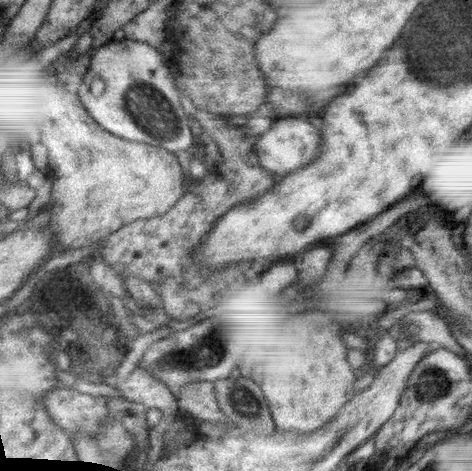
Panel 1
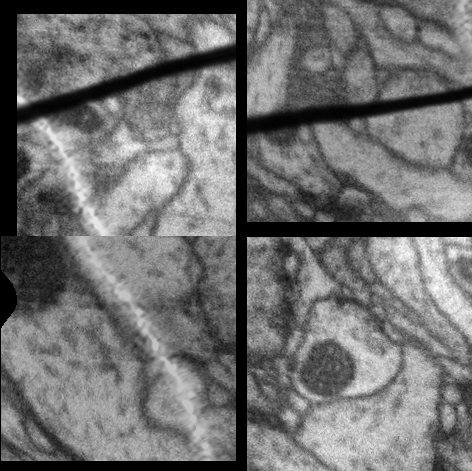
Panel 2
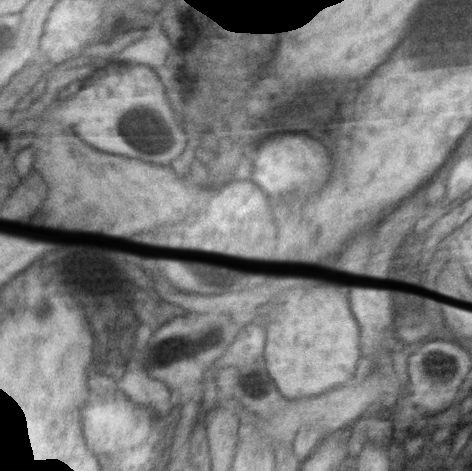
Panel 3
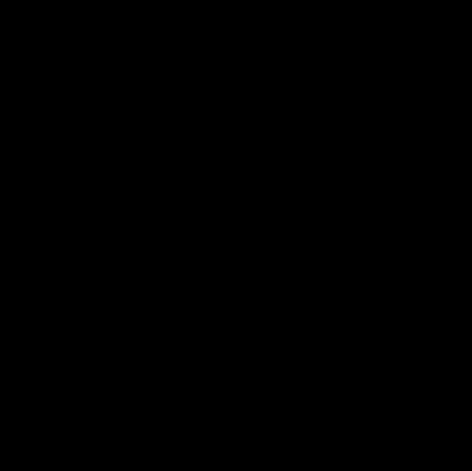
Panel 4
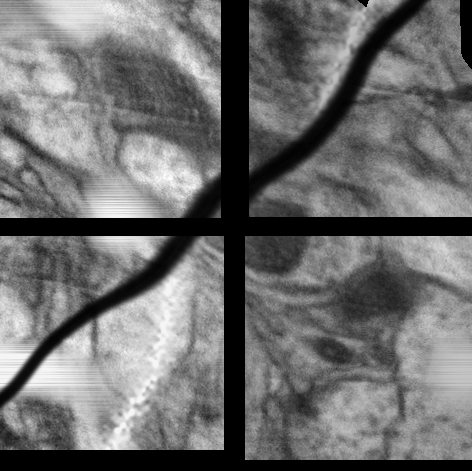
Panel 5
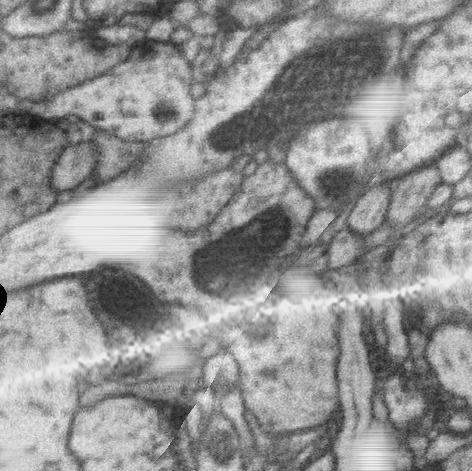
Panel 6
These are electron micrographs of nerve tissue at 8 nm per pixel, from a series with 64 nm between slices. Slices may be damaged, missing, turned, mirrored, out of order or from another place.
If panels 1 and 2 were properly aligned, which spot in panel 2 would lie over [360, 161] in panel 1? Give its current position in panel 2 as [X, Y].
[114, 416]

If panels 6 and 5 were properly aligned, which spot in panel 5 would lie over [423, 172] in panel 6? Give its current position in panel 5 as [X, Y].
[46, 158]

